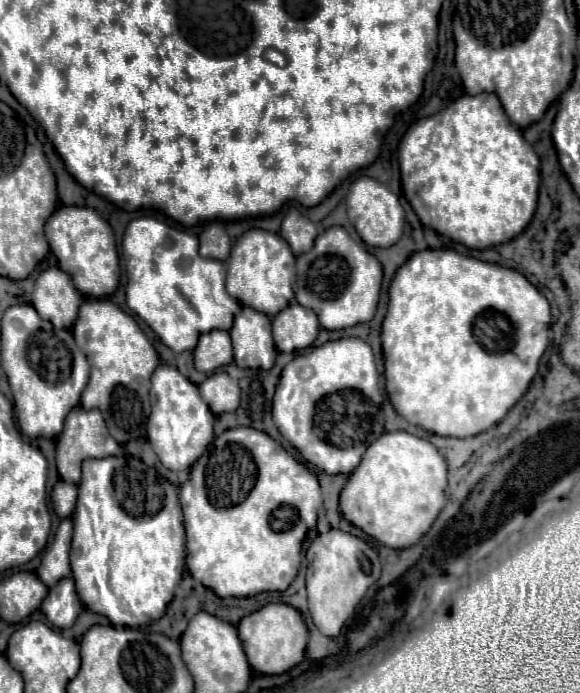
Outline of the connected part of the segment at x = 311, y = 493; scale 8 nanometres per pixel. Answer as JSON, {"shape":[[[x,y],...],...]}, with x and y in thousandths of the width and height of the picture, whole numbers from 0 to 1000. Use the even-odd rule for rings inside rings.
{"shape":[[[434,616],[393,619],[369,636],[359,665],[348,668],[345,659],[331,674],[328,697],[310,703],[317,760],[324,763],[321,818],[376,861],[493,853],[514,830],[521,781],[533,760],[545,760],[547,732],[555,727],[548,691],[483,639]],[[428,651],[445,674],[445,688],[441,677],[431,677]]]}

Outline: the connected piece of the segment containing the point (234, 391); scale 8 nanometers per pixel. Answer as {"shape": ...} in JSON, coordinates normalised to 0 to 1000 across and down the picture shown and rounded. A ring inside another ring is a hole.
{"shape":[[[390,535],[366,538],[352,553],[341,556],[348,576],[359,582],[366,596],[379,599],[390,593],[407,593],[414,584],[410,550],[397,547]]]}

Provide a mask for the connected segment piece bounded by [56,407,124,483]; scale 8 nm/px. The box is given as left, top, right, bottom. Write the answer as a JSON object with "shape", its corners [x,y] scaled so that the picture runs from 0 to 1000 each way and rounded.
{"shape":[[[131,587],[128,593],[121,593],[121,599],[114,602],[114,610],[110,610],[110,622],[97,636],[100,683],[103,683],[107,694],[124,694],[124,697],[138,694],[138,671],[145,662],[190,659],[190,657],[210,657],[210,654],[214,654],[210,642],[190,631],[190,625],[183,622],[183,610],[176,605],[176,596],[169,590],[148,593],[141,587]]]}

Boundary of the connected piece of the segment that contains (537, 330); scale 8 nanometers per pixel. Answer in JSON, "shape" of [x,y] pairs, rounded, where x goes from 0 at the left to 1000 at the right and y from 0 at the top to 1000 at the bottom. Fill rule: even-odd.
{"shape":[[[734,359],[724,365],[714,365],[679,397],[672,411],[672,437],[666,457],[659,463],[659,506],[662,506],[662,544],[666,544],[666,564],[672,573],[672,582],[693,599],[700,608],[724,613],[728,619],[766,628],[766,631],[814,631],[831,622],[841,622],[848,613],[855,613],[876,590],[907,567],[917,544],[928,535],[928,521],[934,509],[945,501],[945,475],[948,475],[948,437],[945,431],[893,391],[869,388],[852,380],[838,380],[817,371],[793,368],[776,359]]]}

